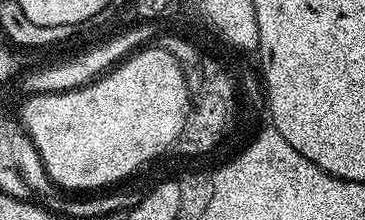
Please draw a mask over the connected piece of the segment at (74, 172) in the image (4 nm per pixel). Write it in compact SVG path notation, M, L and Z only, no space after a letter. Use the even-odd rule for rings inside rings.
M141 49L79 89L25 97L24 126L46 173L57 187L69 191L71 186L88 186L116 178L172 141L184 120L186 91L184 70L170 52L147 53Z

